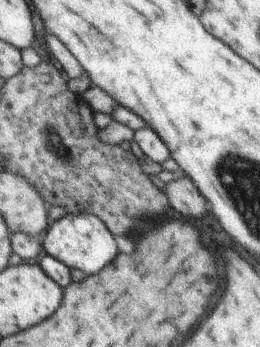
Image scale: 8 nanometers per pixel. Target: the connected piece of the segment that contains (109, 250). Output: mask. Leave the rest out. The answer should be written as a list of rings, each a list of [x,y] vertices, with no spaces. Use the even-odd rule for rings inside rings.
[[[67,213],[62,218],[55,220],[47,226],[41,245],[48,255],[63,262],[69,269],[78,268],[86,274],[100,272],[118,254],[116,242],[105,222],[92,213]]]

